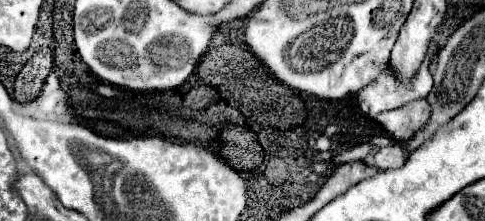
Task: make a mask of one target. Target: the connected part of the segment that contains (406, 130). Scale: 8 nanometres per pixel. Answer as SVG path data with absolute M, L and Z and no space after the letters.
M414 100L404 108L380 114L376 122L392 139L404 143L428 124L428 118L430 118L430 104L426 100Z

